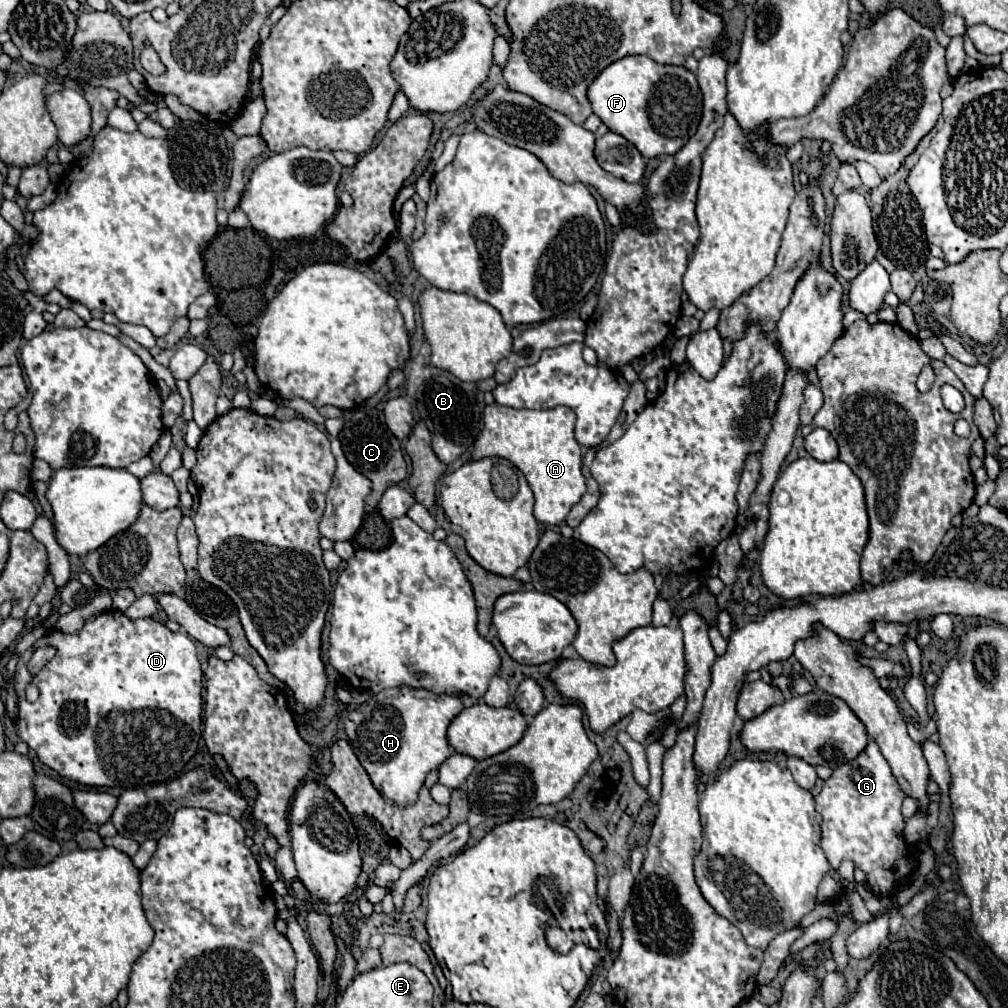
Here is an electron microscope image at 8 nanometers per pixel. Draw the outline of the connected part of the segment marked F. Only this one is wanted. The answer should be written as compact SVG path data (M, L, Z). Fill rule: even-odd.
M630 55L608 65L590 83L588 101L592 105L592 111L602 119L602 123L610 131L626 137L642 153L642 157L648 157L648 159L676 153L696 133L696 127L702 117L702 93L700 93L696 75L684 67L660 65L646 55Z

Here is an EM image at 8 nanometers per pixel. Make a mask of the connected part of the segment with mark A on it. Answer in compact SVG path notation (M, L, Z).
M498 403L488 405L488 417L480 437L474 443L472 459L502 457L512 461L526 477L534 493L534 517L544 525L560 525L568 511L586 493L586 483L580 473L582 451L574 439L574 413L566 407L548 411L512 409Z

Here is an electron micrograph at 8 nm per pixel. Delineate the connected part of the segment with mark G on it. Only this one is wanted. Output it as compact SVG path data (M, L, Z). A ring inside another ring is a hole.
M874 739L846 767L836 767L816 797L816 809L822 815L822 849L828 863L838 869L842 859L852 859L856 867L866 871L868 885L876 895L894 893L894 885L906 881L914 871L902 837L904 819L900 807L904 797Z

